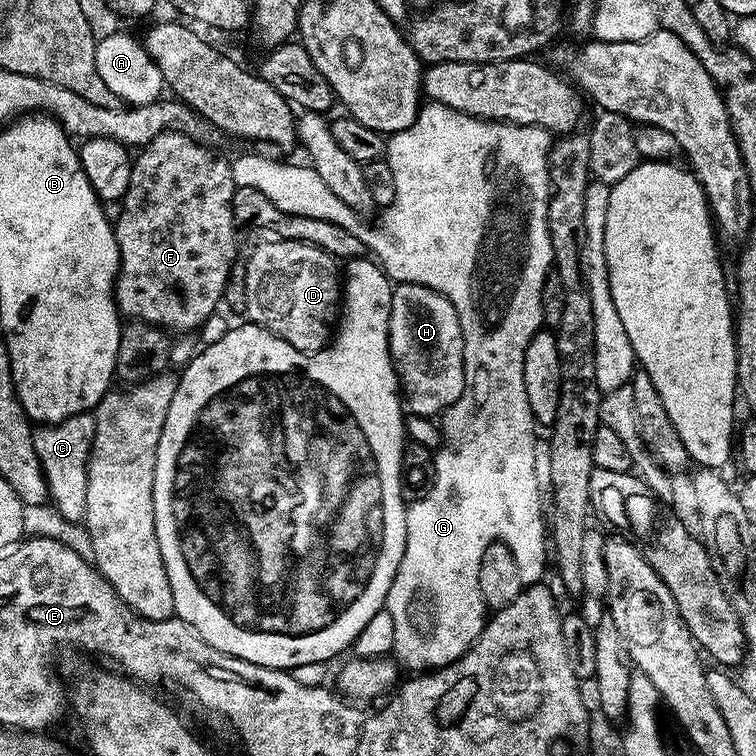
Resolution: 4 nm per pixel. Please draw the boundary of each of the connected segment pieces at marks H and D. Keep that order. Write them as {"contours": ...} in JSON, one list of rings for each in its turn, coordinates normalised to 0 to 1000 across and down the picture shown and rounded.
{"contours":[[[[525,374],[519,382],[513,462],[528,517],[546,550],[581,552],[614,515],[614,448],[601,405],[557,376]]],[[[393,317],[347,319],[333,331],[328,339],[328,356],[323,360],[323,386],[328,390],[327,422],[384,452],[384,458],[396,466],[411,468],[426,464],[440,447],[451,411],[452,360],[450,354],[444,356],[446,340],[427,333],[421,325]]]]}

